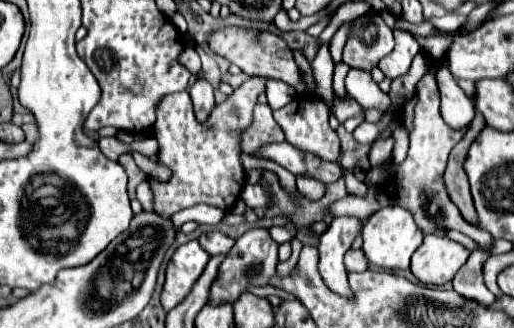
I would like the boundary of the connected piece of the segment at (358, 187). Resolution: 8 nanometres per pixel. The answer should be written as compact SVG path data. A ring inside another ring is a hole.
M348 173L348 177L346 177L346 187L348 187L350 195L362 195L362 193L368 191L368 185L362 183L362 181L358 181L352 173Z

